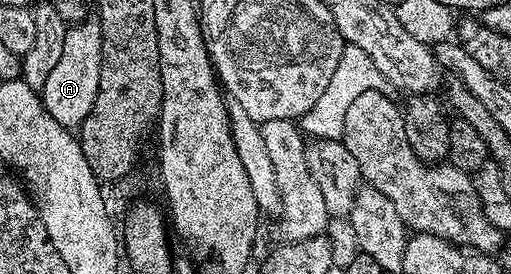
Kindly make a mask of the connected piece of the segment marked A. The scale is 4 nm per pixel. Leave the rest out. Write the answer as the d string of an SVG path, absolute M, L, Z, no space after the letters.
M87 19L66 28L62 58L51 71L41 90L41 101L48 114L57 123L72 129L80 128L87 115L93 112L95 96L99 93L99 76L102 71L102 27L100 21Z

